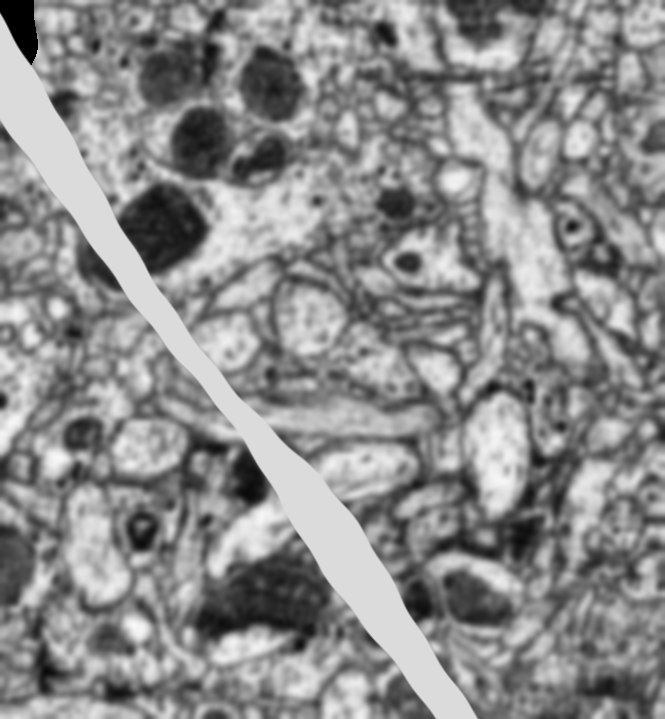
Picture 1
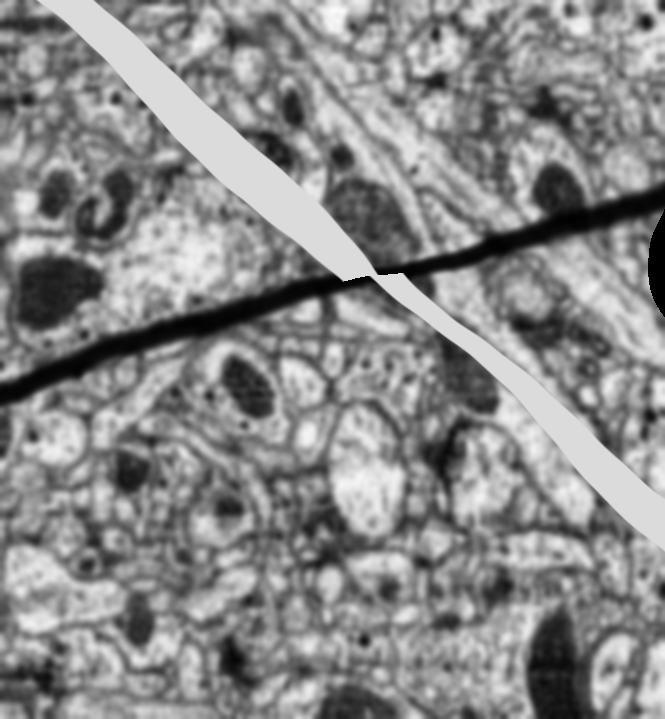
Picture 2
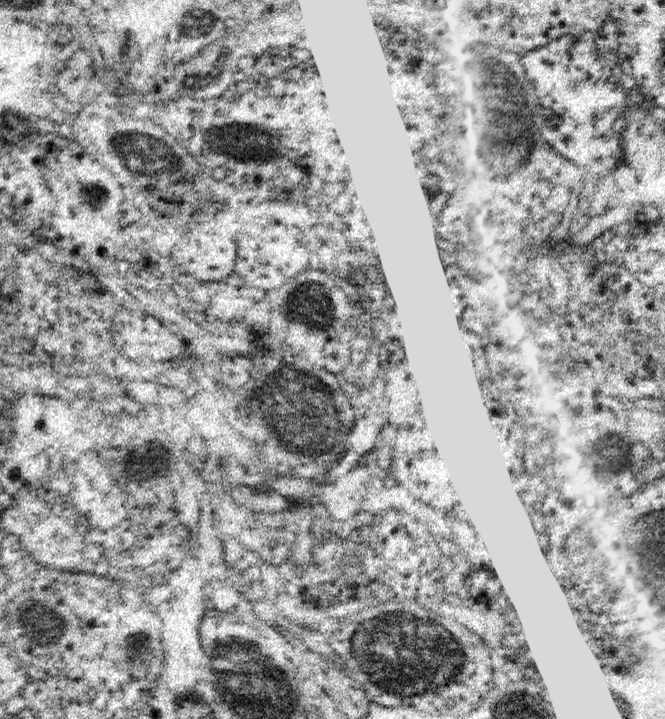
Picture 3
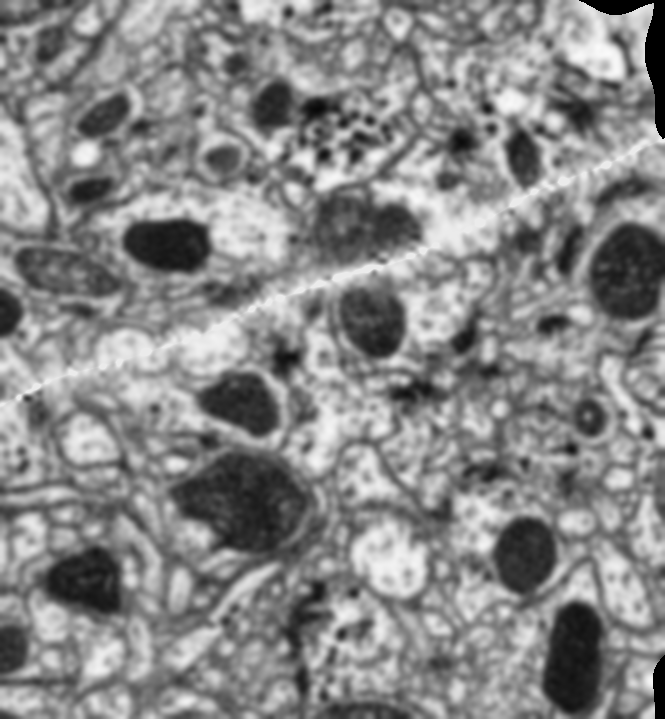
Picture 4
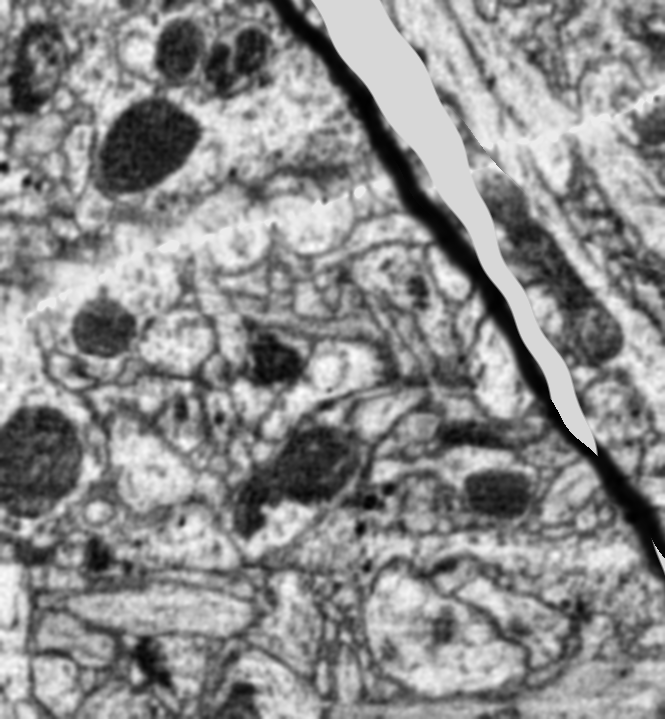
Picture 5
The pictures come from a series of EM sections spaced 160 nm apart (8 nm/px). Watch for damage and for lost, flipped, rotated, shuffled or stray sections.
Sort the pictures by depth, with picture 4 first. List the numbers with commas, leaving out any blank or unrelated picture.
4, 3, 2, 5, 1

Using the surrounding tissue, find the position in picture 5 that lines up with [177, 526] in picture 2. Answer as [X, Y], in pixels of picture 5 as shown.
[308, 420]

